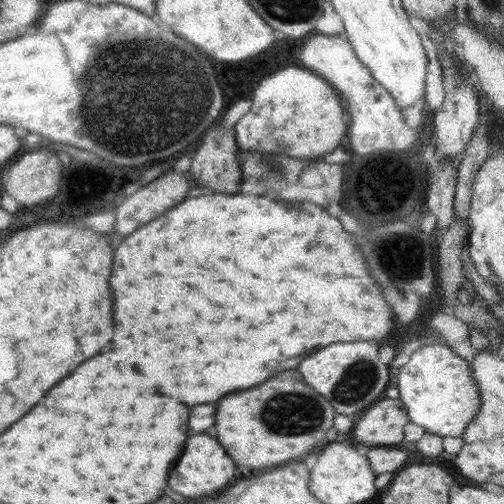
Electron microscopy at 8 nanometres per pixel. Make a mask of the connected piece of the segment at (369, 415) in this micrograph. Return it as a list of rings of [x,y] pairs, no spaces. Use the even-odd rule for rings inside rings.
[[[377,400],[364,410],[364,416],[356,422],[354,434],[360,442],[372,446],[388,446],[404,440],[404,426],[410,422],[402,401]]]

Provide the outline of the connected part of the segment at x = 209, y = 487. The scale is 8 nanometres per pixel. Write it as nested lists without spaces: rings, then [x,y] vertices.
[[[196,434],[186,440],[184,452],[176,462],[176,470],[170,472],[168,488],[188,498],[210,496],[214,492],[224,490],[230,484],[230,480],[234,478],[234,468],[236,468],[234,462],[228,458],[228,454],[224,452],[224,448],[218,444],[216,438],[210,438],[206,434]]]

